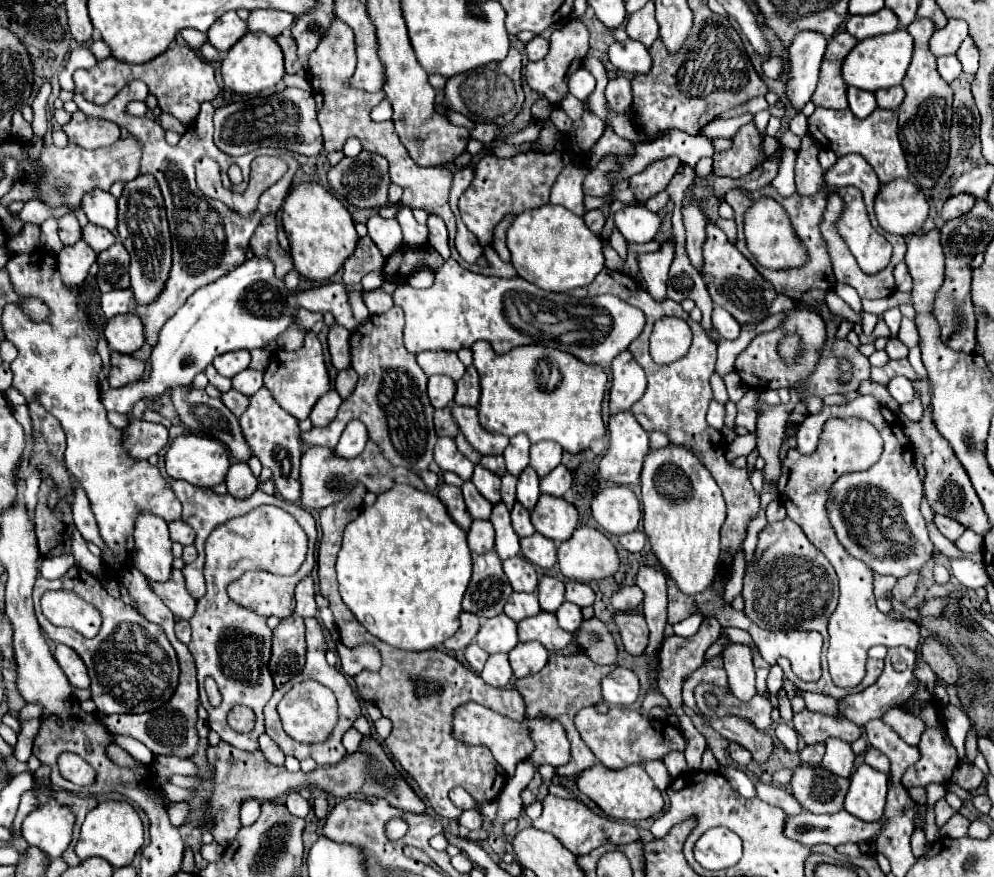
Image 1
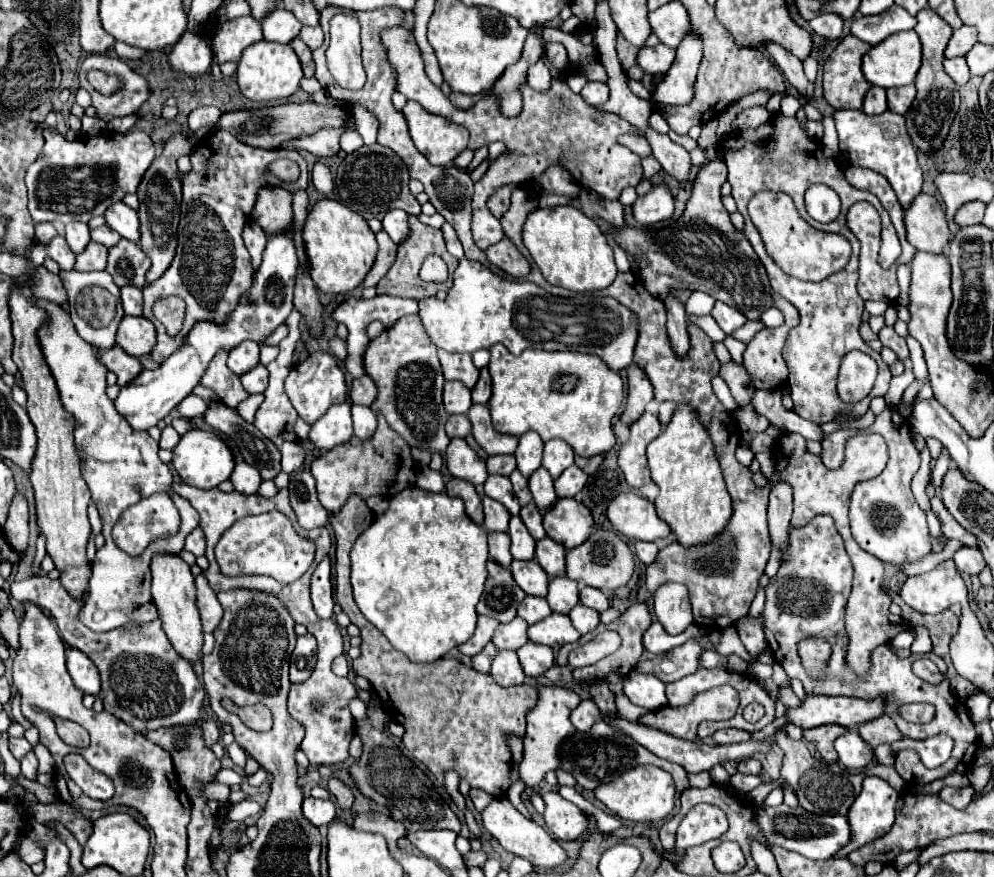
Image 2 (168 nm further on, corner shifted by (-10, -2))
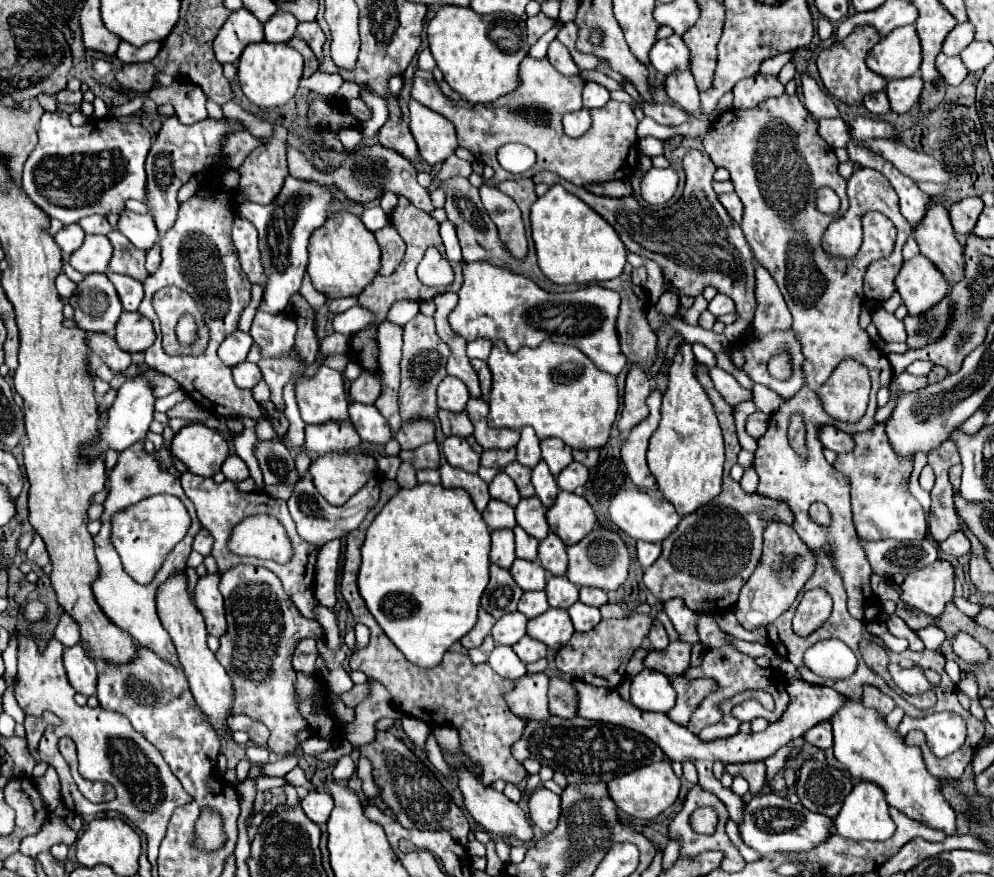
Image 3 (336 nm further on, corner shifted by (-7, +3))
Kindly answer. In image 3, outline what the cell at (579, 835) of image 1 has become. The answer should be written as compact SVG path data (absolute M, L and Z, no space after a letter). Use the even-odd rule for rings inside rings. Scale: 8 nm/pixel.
M538 786L530 792L528 798L528 816L534 826L538 826L542 832L552 832L560 818L560 796L554 792Z

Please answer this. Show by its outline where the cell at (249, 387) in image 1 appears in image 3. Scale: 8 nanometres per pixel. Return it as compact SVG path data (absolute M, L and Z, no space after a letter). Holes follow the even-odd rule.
M240 362L232 368L232 374L234 374L234 382L240 386L240 388L254 388L256 382L262 380L262 374L260 374L260 368L256 364L250 364L250 362Z

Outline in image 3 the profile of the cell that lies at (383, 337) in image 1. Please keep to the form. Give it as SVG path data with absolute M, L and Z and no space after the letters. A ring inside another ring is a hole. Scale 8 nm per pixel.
M418 314L404 326L404 350L402 350L402 384L400 384L400 414L402 420L410 418L430 418L436 420L438 404L436 404L436 388L446 376L446 360L450 356L450 348L434 328L434 318Z

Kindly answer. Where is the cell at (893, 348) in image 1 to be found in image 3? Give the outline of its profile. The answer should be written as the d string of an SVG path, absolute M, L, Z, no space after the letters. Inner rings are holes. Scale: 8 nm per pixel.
M878 306L872 312L872 322L878 328L878 334L884 342L904 342L906 340L904 322L898 320L894 314L886 312L882 306Z

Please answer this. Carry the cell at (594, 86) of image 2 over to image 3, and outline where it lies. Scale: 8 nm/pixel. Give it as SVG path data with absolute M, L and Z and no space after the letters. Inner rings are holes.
M586 82L584 86L584 108L592 110L592 108L602 108L606 102L610 100L610 92L596 84L596 82Z

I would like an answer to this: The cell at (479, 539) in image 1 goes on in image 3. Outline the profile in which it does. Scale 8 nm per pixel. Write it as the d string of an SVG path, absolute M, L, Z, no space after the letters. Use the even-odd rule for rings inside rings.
M494 530L492 532L492 550L490 560L500 568L510 568L516 560L514 554L514 532L512 530Z

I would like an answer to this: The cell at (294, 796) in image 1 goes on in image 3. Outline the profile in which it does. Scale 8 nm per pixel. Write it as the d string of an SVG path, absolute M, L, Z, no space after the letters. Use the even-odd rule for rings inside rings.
M314 790L314 792L308 792L302 800L300 800L300 806L302 810L306 812L306 816L316 822L316 824L324 824L328 818L330 818L330 812L334 808L334 802L332 802L332 796L328 792L320 792L320 790Z

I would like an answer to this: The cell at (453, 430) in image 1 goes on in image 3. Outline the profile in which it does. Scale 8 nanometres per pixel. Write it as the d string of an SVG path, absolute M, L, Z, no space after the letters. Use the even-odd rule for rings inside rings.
M438 410L438 418L442 424L442 432L446 436L460 436L468 438L472 434L472 422L466 412L448 412L448 410Z

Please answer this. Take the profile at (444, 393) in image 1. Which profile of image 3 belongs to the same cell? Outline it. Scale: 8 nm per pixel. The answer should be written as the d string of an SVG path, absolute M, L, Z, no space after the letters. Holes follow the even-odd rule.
M446 376L438 386L438 406L442 410L460 412L464 410L468 398L470 398L468 388L464 388L464 384L452 376Z

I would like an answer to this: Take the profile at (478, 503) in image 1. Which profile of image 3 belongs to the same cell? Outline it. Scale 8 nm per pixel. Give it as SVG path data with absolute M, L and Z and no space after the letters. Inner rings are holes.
M490 500L488 502L488 508L482 512L486 524L492 528L492 530L500 530L500 528L514 528L516 526L516 520L514 520L514 508L504 504L504 502L498 502L498 500Z

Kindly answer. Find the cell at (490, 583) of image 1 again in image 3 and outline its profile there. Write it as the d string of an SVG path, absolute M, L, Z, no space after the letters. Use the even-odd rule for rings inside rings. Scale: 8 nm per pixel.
M496 564L490 566L490 584L486 586L480 606L496 620L504 614L516 612L516 604L522 596L522 588L514 582L512 574Z

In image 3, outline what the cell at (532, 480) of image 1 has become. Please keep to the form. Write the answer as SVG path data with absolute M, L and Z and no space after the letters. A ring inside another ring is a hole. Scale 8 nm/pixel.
M538 462L536 468L532 470L532 484L536 488L536 496L540 498L540 502L544 504L544 508L550 508L560 492L558 484L556 484L556 478L550 474L546 462Z

